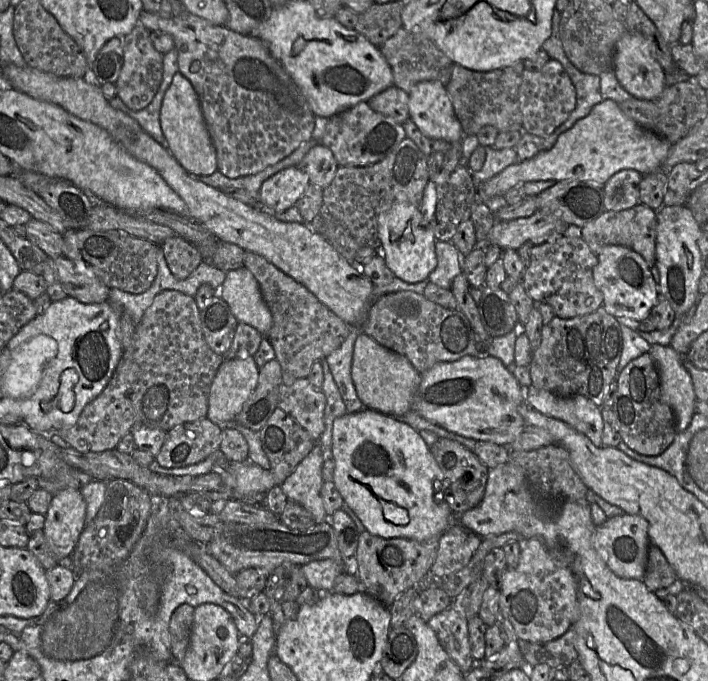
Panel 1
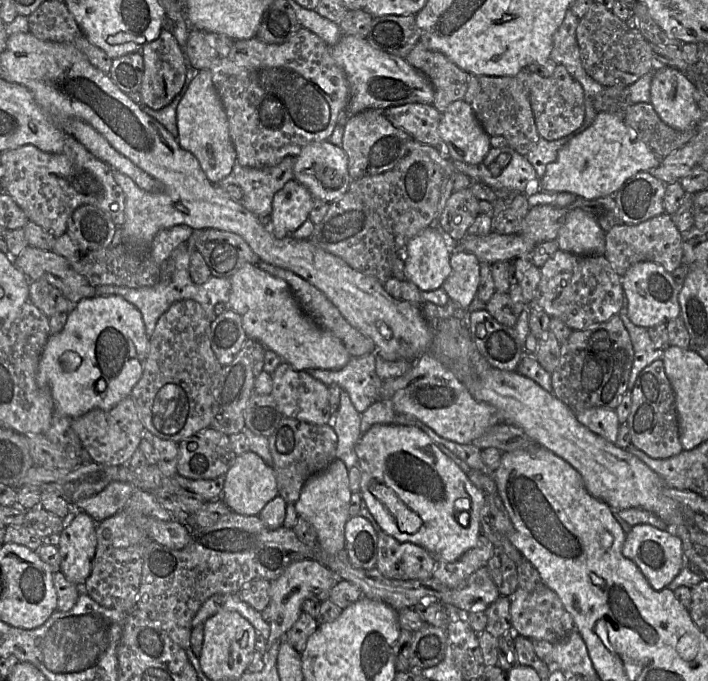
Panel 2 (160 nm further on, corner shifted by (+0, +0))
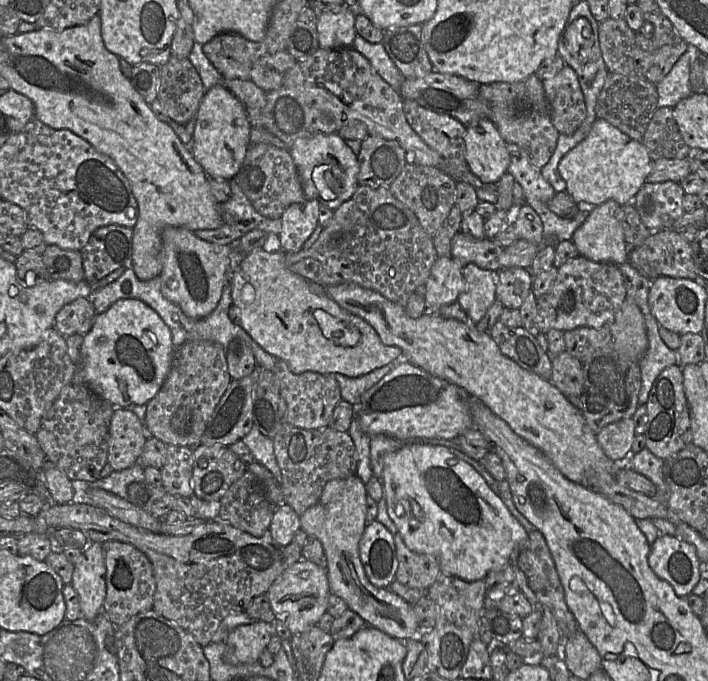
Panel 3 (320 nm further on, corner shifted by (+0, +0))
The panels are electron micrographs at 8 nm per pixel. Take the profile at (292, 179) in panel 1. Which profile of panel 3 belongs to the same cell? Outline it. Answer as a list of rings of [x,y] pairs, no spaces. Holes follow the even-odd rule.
[[[306,199],[302,203],[294,203],[285,209],[281,220],[281,231],[278,235],[280,248],[284,252],[298,252],[319,225],[319,207],[317,200]]]

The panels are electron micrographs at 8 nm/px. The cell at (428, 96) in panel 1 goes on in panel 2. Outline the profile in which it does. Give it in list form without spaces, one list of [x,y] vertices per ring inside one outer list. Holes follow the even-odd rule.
[[[464,100],[452,102],[441,113],[439,134],[450,157],[468,164],[480,164],[488,154],[490,136]]]

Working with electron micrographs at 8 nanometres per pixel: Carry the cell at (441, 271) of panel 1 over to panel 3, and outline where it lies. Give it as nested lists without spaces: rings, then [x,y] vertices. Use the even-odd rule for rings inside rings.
[[[473,263],[462,268],[466,289],[457,299],[473,323],[479,322],[496,300],[496,272]]]

